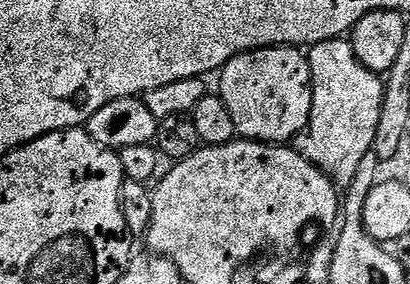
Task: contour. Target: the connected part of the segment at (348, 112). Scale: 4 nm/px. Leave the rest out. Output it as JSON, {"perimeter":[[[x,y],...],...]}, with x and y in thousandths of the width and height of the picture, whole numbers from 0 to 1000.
{"perimeter":[[[844,130],[766,151],[749,190],[749,222],[759,232],[763,366],[749,454],[720,475],[715,525],[783,609],[800,613],[820,655],[844,662],[890,539],[905,528],[910,479],[920,479],[937,278],[871,211]]]}

